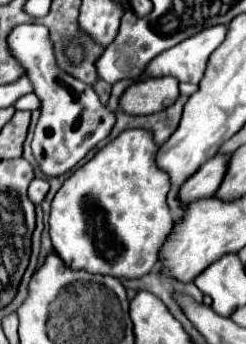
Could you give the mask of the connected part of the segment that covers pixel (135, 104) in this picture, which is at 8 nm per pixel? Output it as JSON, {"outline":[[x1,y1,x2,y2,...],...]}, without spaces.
{"outline":[[151,78,129,86,121,98,119,108,125,114,155,114,171,106,179,96,175,78]]}

